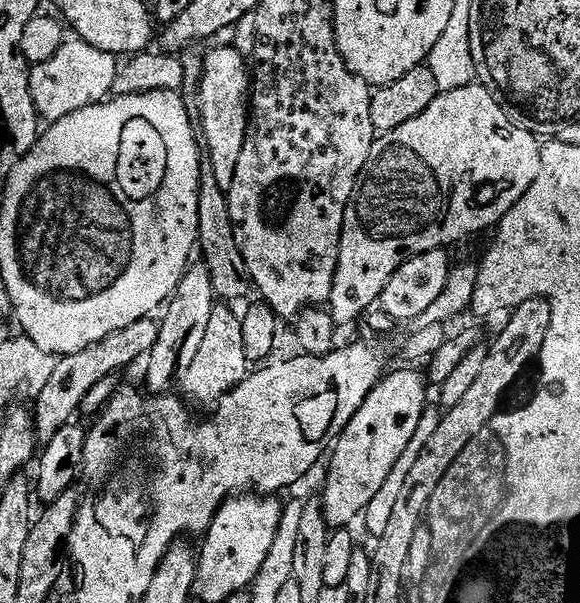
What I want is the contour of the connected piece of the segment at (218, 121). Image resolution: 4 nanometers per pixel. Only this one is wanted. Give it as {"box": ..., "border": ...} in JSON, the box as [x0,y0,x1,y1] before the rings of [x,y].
{"box":[197,44,251,191],"border":[[[227,44],[217,47],[216,50],[206,51],[203,60],[203,77],[199,80],[197,91],[199,102],[203,105],[201,134],[206,149],[208,146],[211,150],[209,168],[215,173],[219,187],[225,191],[233,184],[233,172],[237,168],[241,158],[241,148],[245,144],[251,83],[248,59],[240,55],[234,45]]]}

